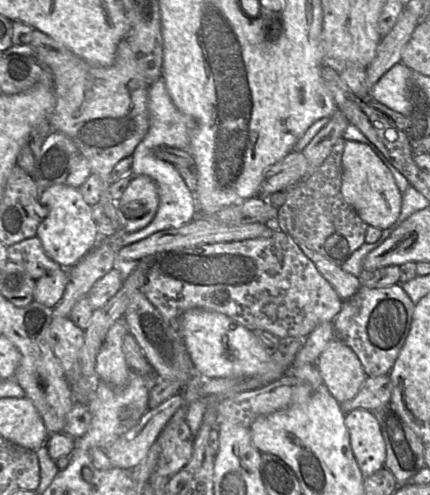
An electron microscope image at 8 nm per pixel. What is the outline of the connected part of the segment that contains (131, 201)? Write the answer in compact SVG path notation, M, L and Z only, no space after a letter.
M147 175L134 176L117 201L122 229L131 233L145 228L155 217L159 202L155 181Z

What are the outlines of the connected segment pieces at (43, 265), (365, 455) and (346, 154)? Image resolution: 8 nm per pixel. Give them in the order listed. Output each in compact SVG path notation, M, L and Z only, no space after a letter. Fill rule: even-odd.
M37 236L9 246L7 252L8 259L23 266L35 281L61 268L58 263L46 255Z
M356 408L345 415L344 422L353 454L364 478L383 468L386 445L372 412Z
M346 141L342 155L341 194L369 226L385 230L398 218L402 206L402 193L386 165L366 144Z

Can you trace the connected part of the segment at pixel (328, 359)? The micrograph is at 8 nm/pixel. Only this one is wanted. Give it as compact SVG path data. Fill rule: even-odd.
M335 338L320 354L316 367L330 394L338 403L356 396L367 378L356 353Z

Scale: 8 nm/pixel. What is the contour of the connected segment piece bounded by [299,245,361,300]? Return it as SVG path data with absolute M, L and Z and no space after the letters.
M299 245L303 253L314 263L319 273L332 285L342 300L347 300L357 293L361 287L358 277L345 272L318 252L305 245Z

